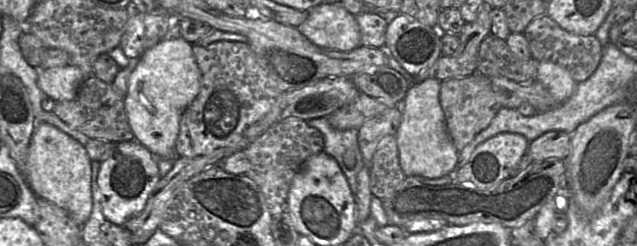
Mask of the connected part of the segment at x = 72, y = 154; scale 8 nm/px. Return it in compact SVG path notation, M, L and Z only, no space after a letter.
M37 123L22 172L38 198L63 208L80 226L87 222L93 206L92 165L83 144L51 124Z

